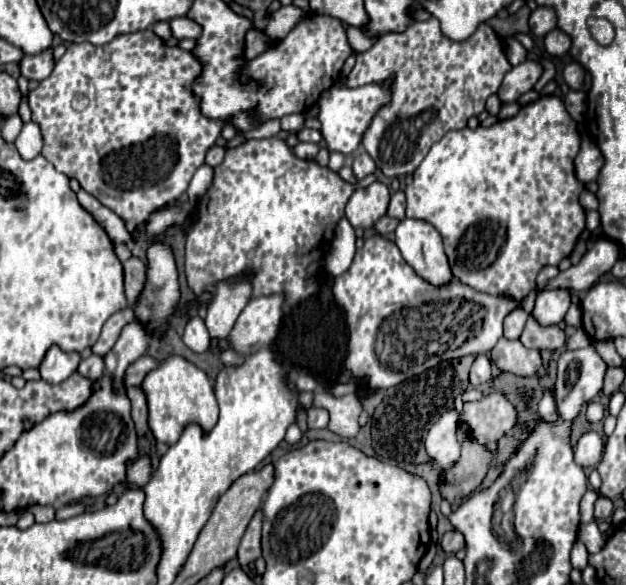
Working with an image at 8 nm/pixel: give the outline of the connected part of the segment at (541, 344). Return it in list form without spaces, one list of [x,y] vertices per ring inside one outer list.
[[[529,317],[527,325],[525,325],[525,331],[521,335],[521,343],[529,349],[555,351],[555,349],[559,349],[567,343],[567,337],[565,337],[563,329],[559,329],[557,325],[541,327],[533,317]]]

